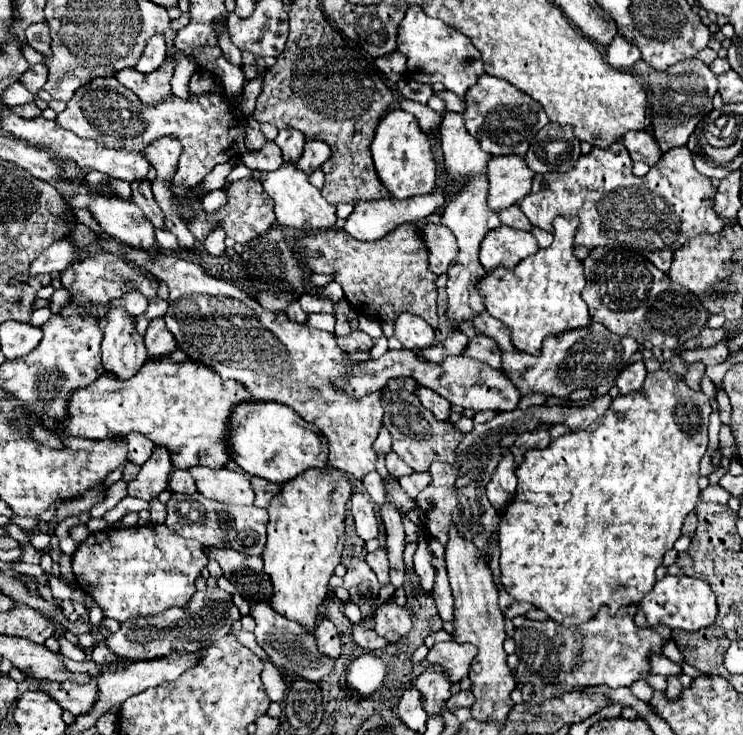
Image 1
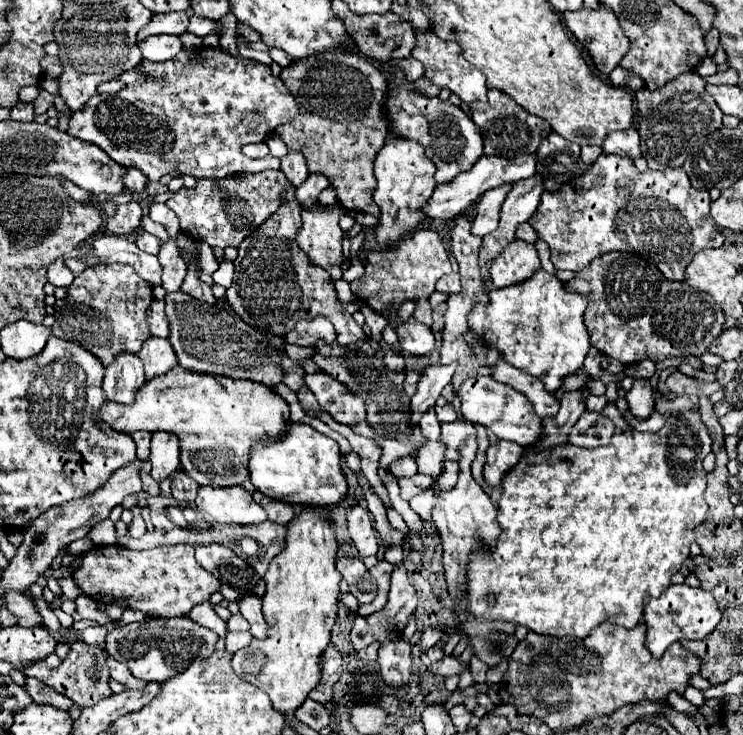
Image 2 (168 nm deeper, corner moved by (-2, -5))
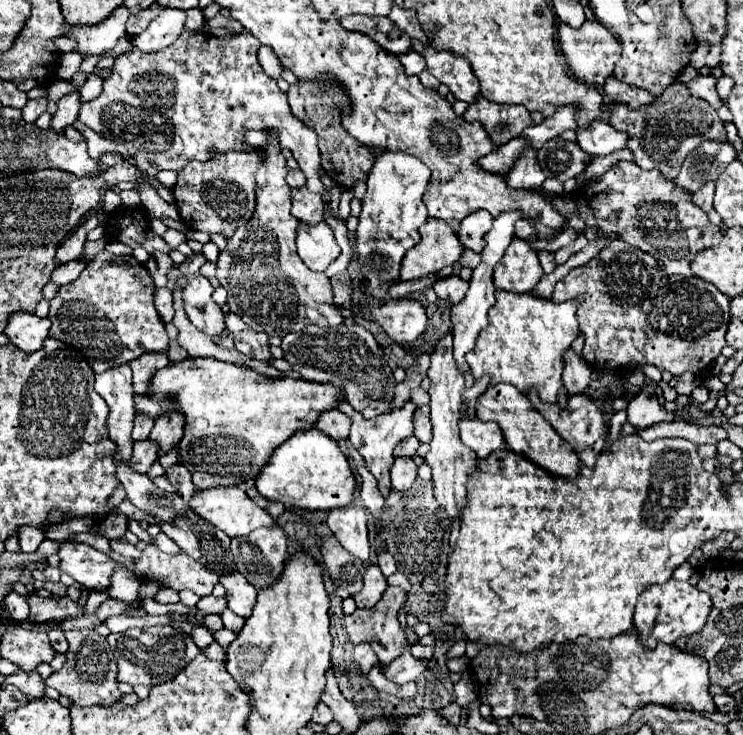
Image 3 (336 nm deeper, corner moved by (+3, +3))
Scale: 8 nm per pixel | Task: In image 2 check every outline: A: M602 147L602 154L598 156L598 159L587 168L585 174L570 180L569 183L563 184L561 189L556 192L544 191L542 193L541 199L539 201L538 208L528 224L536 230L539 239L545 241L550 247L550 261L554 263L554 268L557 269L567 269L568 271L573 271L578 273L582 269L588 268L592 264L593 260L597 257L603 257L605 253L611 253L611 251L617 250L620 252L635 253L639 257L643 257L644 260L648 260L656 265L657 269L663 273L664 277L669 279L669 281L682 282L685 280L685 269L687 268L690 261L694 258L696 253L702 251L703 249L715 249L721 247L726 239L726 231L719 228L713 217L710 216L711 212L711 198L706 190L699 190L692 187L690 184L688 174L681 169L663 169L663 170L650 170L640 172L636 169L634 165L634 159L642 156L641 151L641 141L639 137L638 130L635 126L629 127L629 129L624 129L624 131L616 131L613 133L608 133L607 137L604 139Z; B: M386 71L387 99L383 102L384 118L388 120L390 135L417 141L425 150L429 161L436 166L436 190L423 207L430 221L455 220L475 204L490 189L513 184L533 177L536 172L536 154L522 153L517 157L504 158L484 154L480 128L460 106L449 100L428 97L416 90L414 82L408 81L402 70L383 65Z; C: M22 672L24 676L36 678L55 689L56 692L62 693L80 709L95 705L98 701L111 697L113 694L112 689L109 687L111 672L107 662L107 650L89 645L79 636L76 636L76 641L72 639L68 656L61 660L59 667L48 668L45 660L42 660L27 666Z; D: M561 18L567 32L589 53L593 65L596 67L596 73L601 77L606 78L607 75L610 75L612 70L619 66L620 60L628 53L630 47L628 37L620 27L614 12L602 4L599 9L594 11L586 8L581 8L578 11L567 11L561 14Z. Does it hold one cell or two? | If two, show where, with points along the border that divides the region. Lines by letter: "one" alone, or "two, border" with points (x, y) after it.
A: two, border (602, 154), (629, 156), (633, 160)
B: two, border (485, 154), (471, 167), (460, 172), (450, 181), (437, 185)
C: one
D: one

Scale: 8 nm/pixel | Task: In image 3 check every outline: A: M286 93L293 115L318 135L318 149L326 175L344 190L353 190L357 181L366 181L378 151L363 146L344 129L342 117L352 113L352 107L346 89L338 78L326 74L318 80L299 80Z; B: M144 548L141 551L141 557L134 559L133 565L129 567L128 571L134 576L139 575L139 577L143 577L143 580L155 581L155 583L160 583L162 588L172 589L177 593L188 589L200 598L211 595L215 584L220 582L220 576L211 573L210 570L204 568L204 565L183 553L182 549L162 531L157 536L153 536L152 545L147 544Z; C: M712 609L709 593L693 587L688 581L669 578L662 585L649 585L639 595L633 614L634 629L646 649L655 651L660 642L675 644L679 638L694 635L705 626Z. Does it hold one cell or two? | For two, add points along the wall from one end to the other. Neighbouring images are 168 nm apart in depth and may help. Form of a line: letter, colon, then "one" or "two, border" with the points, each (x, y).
A: one
B: two, border (152, 544), (171, 554), (182, 552)
C: one

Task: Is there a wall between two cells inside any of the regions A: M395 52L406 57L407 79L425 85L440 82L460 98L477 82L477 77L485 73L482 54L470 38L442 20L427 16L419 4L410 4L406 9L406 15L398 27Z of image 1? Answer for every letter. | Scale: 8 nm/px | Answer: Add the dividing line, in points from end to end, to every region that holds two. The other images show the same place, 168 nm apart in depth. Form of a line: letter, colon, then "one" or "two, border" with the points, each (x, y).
A: one

